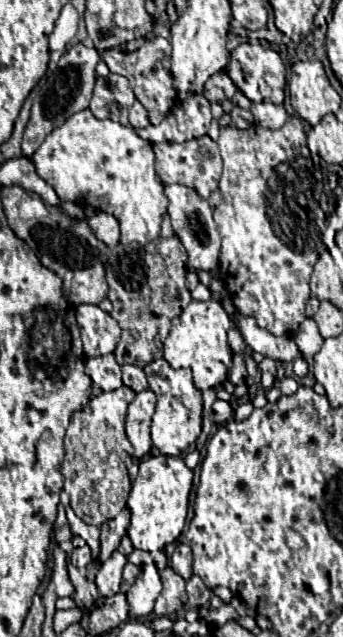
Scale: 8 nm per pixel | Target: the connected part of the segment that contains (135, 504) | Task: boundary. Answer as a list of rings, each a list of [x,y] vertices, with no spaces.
[[[150,456],[148,460],[140,462],[140,472],[132,484],[128,498],[128,508],[132,510],[128,538],[132,540],[134,548],[158,552],[166,544],[178,540],[188,518],[192,478],[194,472],[184,464],[180,456]]]

